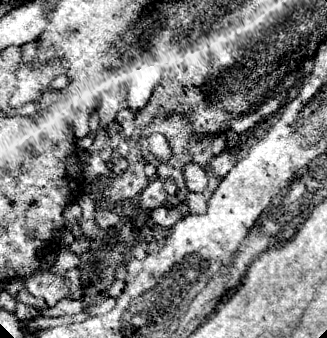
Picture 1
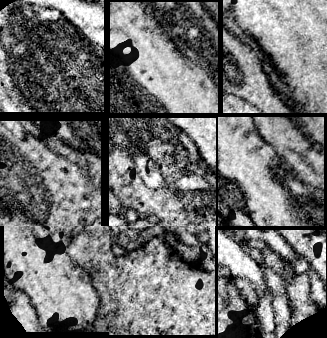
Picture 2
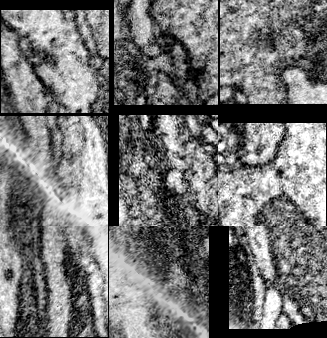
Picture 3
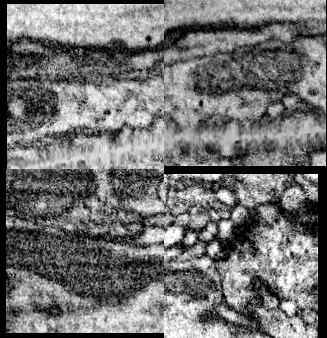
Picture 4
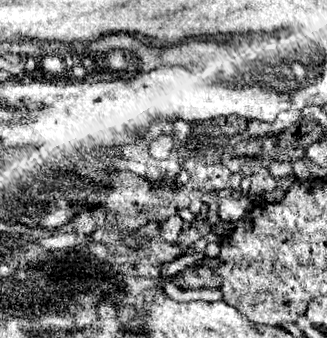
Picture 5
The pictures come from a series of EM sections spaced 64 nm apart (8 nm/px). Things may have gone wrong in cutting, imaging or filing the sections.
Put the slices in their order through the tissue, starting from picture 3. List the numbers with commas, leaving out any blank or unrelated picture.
3, 2, 5, 1, 4

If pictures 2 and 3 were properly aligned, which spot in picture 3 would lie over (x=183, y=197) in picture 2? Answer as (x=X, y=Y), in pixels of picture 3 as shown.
(x=157, y=136)

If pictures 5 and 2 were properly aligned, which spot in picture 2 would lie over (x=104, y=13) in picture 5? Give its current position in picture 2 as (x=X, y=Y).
(x=261, y=28)

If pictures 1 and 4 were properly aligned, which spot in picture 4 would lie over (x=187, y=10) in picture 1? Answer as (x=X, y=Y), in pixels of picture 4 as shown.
(x=48, y=261)

